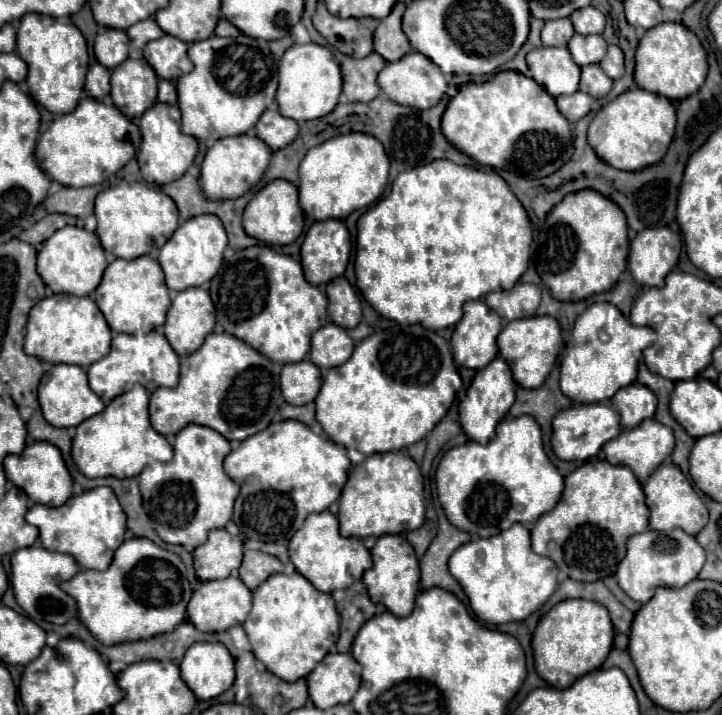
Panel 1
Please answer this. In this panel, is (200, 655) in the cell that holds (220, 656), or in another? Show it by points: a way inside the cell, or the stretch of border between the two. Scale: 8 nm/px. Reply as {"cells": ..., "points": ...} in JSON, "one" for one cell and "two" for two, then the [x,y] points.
{"cells":"one","points":[[213,653]]}

